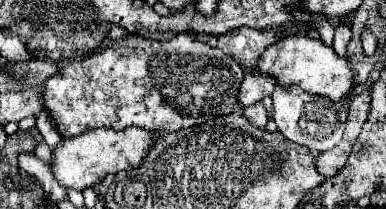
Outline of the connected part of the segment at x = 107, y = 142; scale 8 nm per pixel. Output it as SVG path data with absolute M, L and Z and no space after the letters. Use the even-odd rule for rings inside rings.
M129 127L125 131L89 129L77 137L67 137L59 141L59 145L53 149L51 171L63 187L83 191L87 187L95 187L97 183L101 183L107 173L139 167L151 143L153 143L153 135L139 127Z

